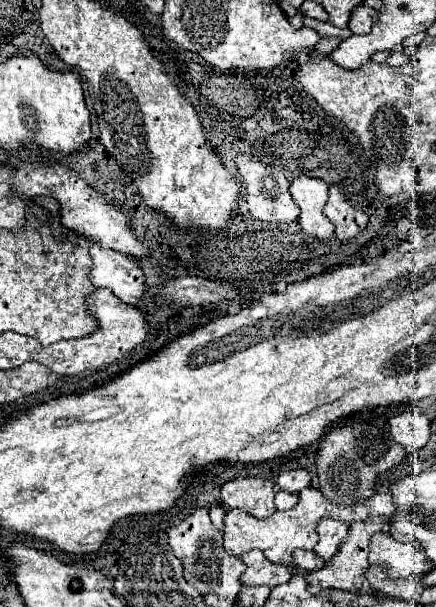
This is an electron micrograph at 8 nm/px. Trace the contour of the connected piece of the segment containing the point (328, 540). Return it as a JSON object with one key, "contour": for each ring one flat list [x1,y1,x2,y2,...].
{"contour":[[325,518,319,522,317,532,319,532,319,542,315,546,315,554,321,556,325,562,331,562,343,540,347,538,347,524,335,520,335,518]]}

